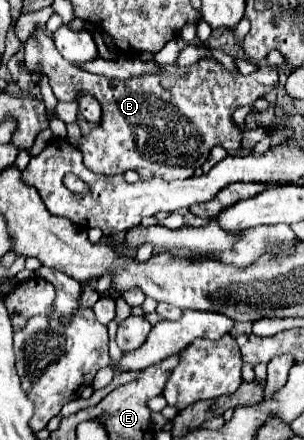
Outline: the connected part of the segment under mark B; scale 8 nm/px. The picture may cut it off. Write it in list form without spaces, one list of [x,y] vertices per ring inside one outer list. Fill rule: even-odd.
[[[37,29],[25,43],[25,67],[27,71],[43,69],[60,102],[73,102],[77,95],[91,93],[101,103],[101,125],[79,143],[91,171],[115,175],[135,169],[143,179],[161,175],[165,181],[191,177],[215,145],[225,147],[229,155],[245,153],[243,129],[233,123],[233,113],[243,105],[253,105],[279,85],[279,73],[271,65],[263,63],[251,75],[231,75],[215,59],[203,59],[185,69],[163,65],[163,75],[117,81],[67,63],[43,29]],[[153,167],[159,167],[157,173]]]

